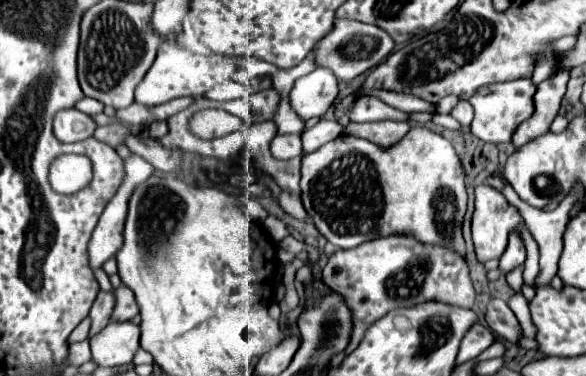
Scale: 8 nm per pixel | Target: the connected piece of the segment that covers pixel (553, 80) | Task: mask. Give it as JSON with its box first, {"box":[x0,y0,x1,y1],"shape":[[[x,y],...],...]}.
{"box":[512,69,570,149],"shape":[[[558,69],[550,79],[538,85],[536,95],[534,95],[536,111],[532,119],[524,121],[512,135],[512,143],[516,149],[524,147],[524,143],[530,143],[532,139],[538,139],[550,131],[550,125],[560,111],[560,103],[566,93],[568,77],[570,77],[568,69]]]}

